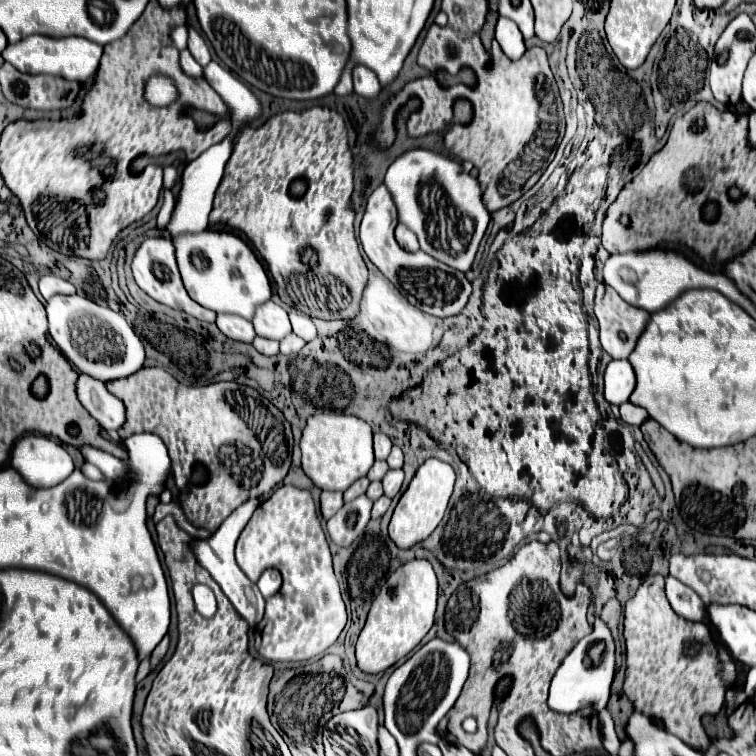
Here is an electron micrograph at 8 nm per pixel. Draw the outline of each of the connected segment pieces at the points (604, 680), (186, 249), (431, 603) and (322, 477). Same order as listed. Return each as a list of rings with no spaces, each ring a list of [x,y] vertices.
[[[596,618],[594,628],[588,636],[584,636],[562,660],[560,668],[556,670],[552,682],[550,682],[550,694],[548,694],[548,706],[554,712],[560,714],[570,714],[580,708],[592,706],[594,710],[602,710],[608,704],[610,696],[610,686],[614,680],[614,670],[616,670],[616,658],[614,658],[616,646],[610,628],[606,622]]]
[[[202,230],[196,234],[180,234],[172,238],[176,248],[176,262],[188,294],[204,308],[224,314],[236,314],[252,320],[256,306],[272,296],[270,280],[264,266],[254,256],[250,246],[232,232]]]
[[[416,558],[412,562],[402,564],[396,572],[392,572],[386,584],[382,586],[380,594],[374,598],[366,626],[358,636],[356,642],[358,668],[368,674],[378,674],[394,666],[406,654],[410,654],[434,624],[436,600],[438,580],[428,560]]]
[[[322,408],[308,418],[302,440],[302,468],[306,476],[320,490],[340,490],[350,488],[358,478],[366,476],[374,464],[373,430],[364,420],[354,414],[334,412]]]

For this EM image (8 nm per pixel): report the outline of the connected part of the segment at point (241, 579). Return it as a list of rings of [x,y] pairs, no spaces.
[[[256,498],[244,502],[240,508],[236,508],[236,510],[222,522],[222,526],[220,526],[208,540],[196,538],[196,540],[190,542],[190,548],[192,548],[192,552],[194,552],[194,556],[196,556],[196,560],[198,560],[198,564],[204,566],[204,568],[210,572],[210,576],[220,584],[220,588],[224,590],[224,594],[228,596],[228,600],[234,604],[234,608],[238,610],[238,614],[240,614],[252,628],[254,628],[254,626],[262,620],[262,616],[264,616],[264,598],[262,598],[258,586],[256,586],[254,582],[250,582],[248,576],[246,576],[246,574],[240,570],[240,566],[236,564],[234,546],[236,546],[236,540],[238,540],[240,532],[242,532],[244,526],[246,526],[246,522],[250,520],[252,512],[256,510],[256,506],[258,506],[258,500],[256,500]]]

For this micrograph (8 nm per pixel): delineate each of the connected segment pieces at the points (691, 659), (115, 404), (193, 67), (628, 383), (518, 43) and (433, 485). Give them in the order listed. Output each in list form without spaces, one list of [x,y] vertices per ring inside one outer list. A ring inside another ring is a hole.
[[[654,574],[642,582],[636,596],[630,598],[624,606],[624,638],[626,638],[624,692],[634,702],[634,708],[640,712],[648,712],[648,716],[662,722],[662,726],[668,732],[676,734],[682,742],[686,742],[694,750],[704,752],[710,744],[710,738],[704,732],[702,716],[718,714],[724,706],[724,694],[730,688],[730,684],[722,678],[722,668],[720,668],[722,664],[718,660],[718,650],[710,626],[704,622],[682,620],[670,608],[664,596],[664,576]]]
[[[80,374],[76,382],[76,392],[80,404],[90,412],[92,418],[100,422],[104,430],[120,430],[126,420],[125,406],[106,388],[104,382]]]
[[[184,50],[180,54],[180,68],[184,70],[184,74],[188,74],[190,78],[202,78],[202,66],[192,58],[190,50]]]
[[[612,360],[606,368],[604,374],[604,396],[610,404],[624,404],[628,402],[634,386],[636,386],[636,376],[634,368],[628,360]]]
[[[502,16],[498,18],[498,24],[496,24],[496,40],[498,40],[498,44],[504,50],[504,54],[510,60],[518,60],[526,52],[522,32],[518,30],[516,22],[512,22],[510,18],[502,18]]]
[[[428,458],[418,468],[408,490],[402,494],[402,498],[394,510],[390,528],[388,528],[390,538],[394,540],[394,544],[398,548],[412,548],[414,544],[426,540],[436,530],[436,526],[440,524],[440,520],[444,518],[444,512],[448,508],[448,500],[454,490],[454,480],[456,480],[454,468],[438,458]]]

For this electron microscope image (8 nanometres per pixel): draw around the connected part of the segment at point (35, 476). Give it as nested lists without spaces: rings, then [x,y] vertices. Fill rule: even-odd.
[[[22,436],[10,454],[10,466],[32,488],[48,488],[64,482],[74,472],[70,454],[52,438]]]

